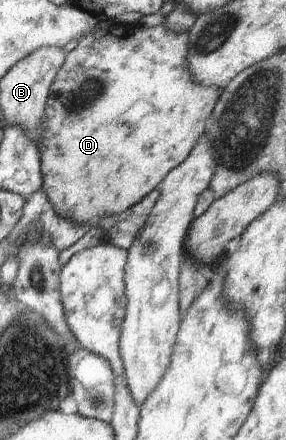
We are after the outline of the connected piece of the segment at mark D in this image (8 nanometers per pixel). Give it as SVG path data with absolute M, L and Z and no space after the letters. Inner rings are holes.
M110 23L107 29L93 29L79 40L76 48L66 55L64 64L56 73L56 78L50 87L50 95L44 109L44 131L40 139L39 155L41 158L42 188L46 199L53 205L57 216L70 219L74 223L97 223L102 217L120 215L122 211L140 203L146 195L159 188L162 179L183 163L192 149L205 136L205 124L213 113L214 107L222 93L221 87L200 85L190 76L188 69L188 33L172 33L163 24L156 27L143 27L140 23L115 24Z

